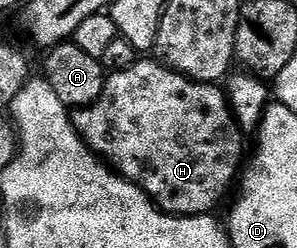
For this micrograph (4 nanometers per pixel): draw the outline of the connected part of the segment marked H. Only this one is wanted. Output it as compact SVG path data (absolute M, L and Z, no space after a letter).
M140 59L133 63L133 67L129 67L125 71L117 71L110 74L100 97L92 105L85 105L82 109L74 110L73 120L75 122L75 130L79 132L81 139L99 158L110 165L112 170L117 171L120 177L124 177L126 181L131 181L139 189L142 189L164 213L173 213L177 217L201 217L210 214L218 207L219 200L230 191L231 184L233 184L233 189L237 178L240 176L241 166L244 164L244 130L240 129L239 122L232 115L231 104L227 101L227 94L218 84L195 81L192 77L186 77L177 71L173 71L168 65L163 64L158 59L150 60Z

